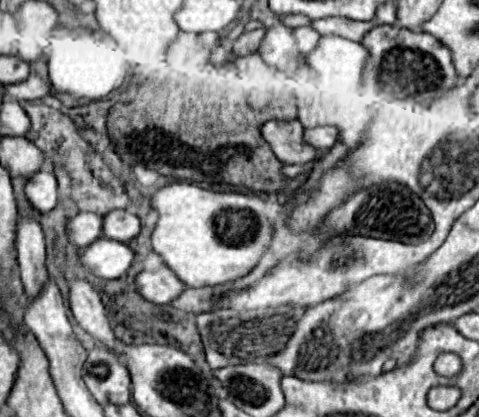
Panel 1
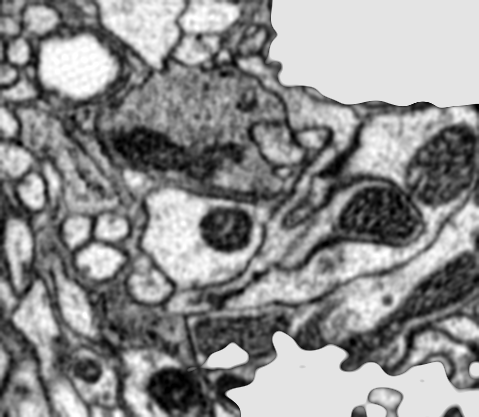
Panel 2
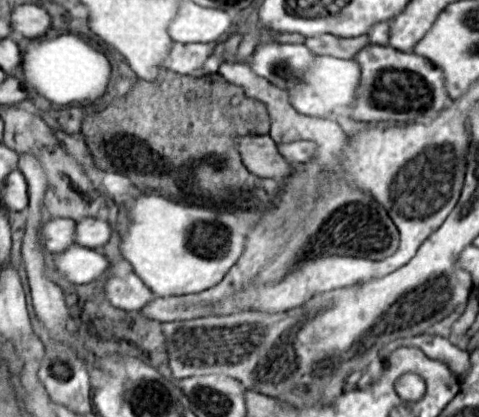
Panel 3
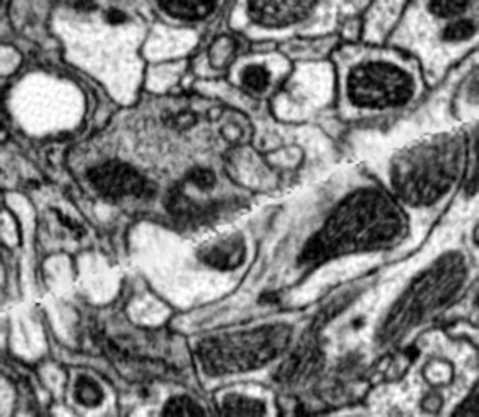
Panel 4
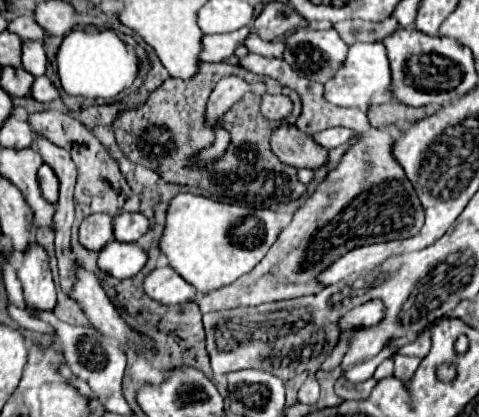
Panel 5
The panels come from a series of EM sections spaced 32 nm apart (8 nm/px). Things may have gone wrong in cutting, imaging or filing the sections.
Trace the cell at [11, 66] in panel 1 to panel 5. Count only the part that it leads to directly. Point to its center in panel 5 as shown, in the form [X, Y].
[16, 81]

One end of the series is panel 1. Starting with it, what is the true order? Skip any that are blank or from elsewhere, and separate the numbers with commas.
1, 2, 3, 4, 5

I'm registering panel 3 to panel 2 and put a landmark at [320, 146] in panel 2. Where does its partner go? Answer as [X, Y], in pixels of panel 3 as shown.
[301, 159]

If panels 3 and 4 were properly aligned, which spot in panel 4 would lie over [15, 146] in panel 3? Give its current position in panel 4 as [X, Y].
[0, 186]

